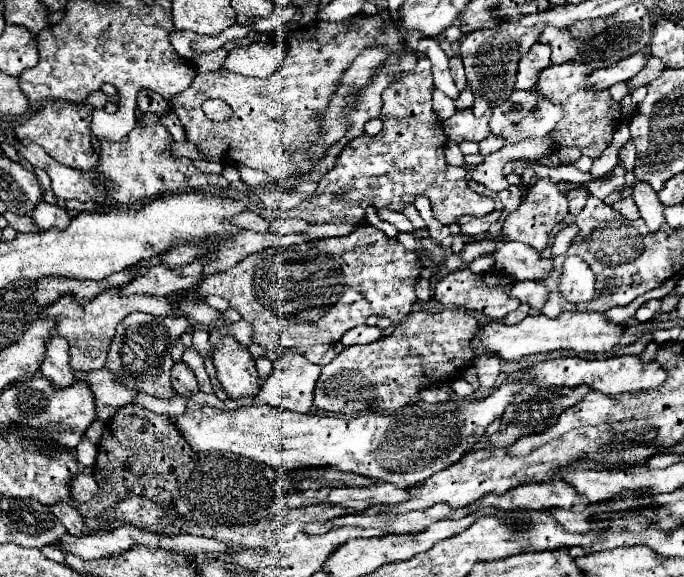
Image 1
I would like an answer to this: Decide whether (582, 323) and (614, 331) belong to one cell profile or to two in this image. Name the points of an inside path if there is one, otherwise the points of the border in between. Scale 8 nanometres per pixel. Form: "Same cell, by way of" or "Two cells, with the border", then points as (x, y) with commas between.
Same cell, by way of (598, 326)

